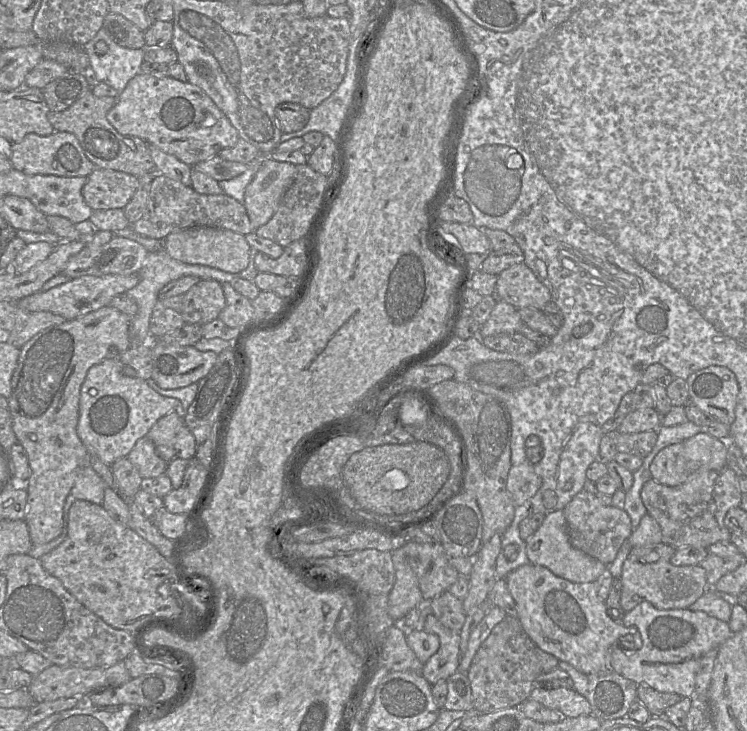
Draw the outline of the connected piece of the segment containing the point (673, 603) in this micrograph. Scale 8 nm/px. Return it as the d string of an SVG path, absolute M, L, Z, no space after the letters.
M627 557L623 562L620 581L620 604L625 612L643 601L663 610L689 608L707 591L706 572L699 564L675 566L665 560L641 563Z

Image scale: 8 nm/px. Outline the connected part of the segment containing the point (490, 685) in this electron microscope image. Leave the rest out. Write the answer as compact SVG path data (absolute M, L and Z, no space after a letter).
M506 616L480 645L466 672L473 709L481 714L519 707L529 699L535 679L557 668L559 660L541 650L525 633L518 618Z

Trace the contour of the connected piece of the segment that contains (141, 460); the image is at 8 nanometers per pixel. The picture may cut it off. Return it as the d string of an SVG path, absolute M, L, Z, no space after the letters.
M146 436L136 442L127 458L143 479L165 474L168 467L168 463L157 455L153 442Z

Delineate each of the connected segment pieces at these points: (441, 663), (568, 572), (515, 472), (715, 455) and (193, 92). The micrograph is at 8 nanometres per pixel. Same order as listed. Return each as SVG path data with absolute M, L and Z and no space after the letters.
M432 613L425 618L422 629L437 635L440 641L438 651L429 658L420 671L432 686L438 681L446 681L459 670L460 634L443 626Z
M563 510L547 514L539 528L525 542L531 564L544 566L556 576L568 581L587 583L602 578L606 573L607 566L604 563L571 545Z
M524 462L512 465L507 478L506 489L515 507L522 505L533 497L542 485L542 479L537 475L534 465Z
M702 431L677 444L661 449L650 465L651 478L668 486L682 484L690 474L697 470L721 470L727 466L726 441Z
M146 74L136 75L118 95L116 104L107 113L107 120L119 134L137 137L191 167L218 155L222 149L234 147L240 138L230 120L202 89L170 76L155 78Z

